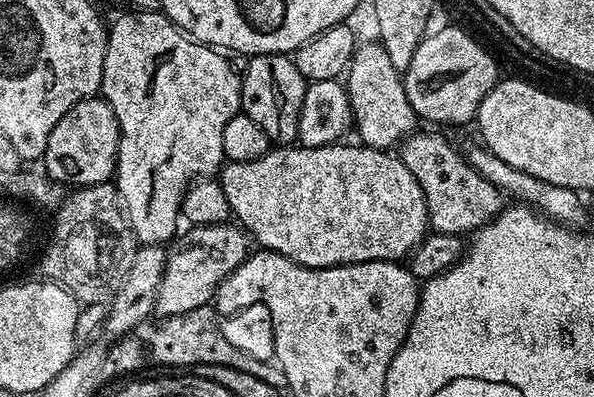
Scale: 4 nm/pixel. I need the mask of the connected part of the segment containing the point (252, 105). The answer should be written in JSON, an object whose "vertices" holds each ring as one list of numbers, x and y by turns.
{"vertices":[[276,52,254,56,243,68,241,76,241,112,259,122,259,130,267,134,270,142,277,146,289,146,297,140,299,130,299,110,303,106,303,94,307,81,299,70,295,70,288,55]]}

